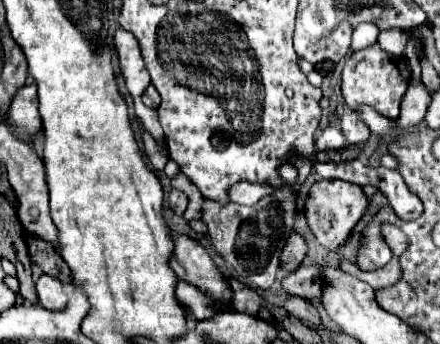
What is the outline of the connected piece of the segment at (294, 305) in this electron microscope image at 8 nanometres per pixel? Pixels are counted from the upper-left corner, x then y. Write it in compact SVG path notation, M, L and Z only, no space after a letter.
M288 296L288 298L284 300L282 308L284 308L288 314L296 316L298 320L306 322L308 326L314 326L314 328L320 326L318 310L316 310L316 308L314 308L306 298L300 298L300 296Z

